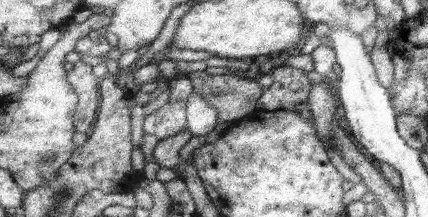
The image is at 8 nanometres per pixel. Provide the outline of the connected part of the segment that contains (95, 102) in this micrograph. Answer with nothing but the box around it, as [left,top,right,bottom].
[67,61,102,135]

